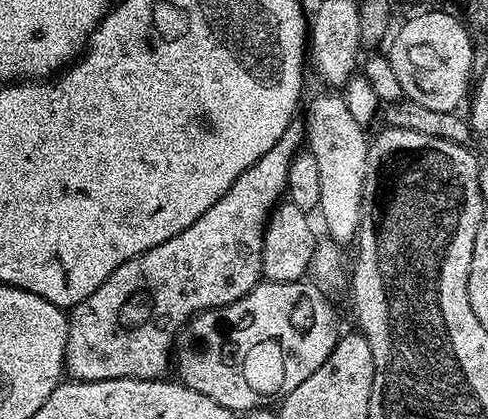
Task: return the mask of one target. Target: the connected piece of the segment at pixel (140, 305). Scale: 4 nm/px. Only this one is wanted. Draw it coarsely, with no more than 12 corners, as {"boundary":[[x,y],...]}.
{"boundary":[[291,119],[188,230],[69,309],[75,380],[157,380],[263,279]]}

